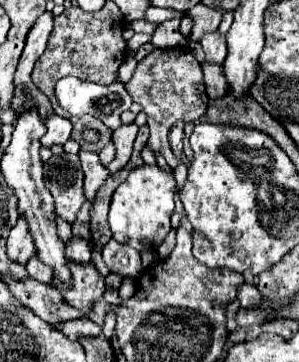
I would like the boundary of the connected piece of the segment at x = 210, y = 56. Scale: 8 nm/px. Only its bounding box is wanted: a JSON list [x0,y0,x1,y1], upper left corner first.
[199,31,227,65]

